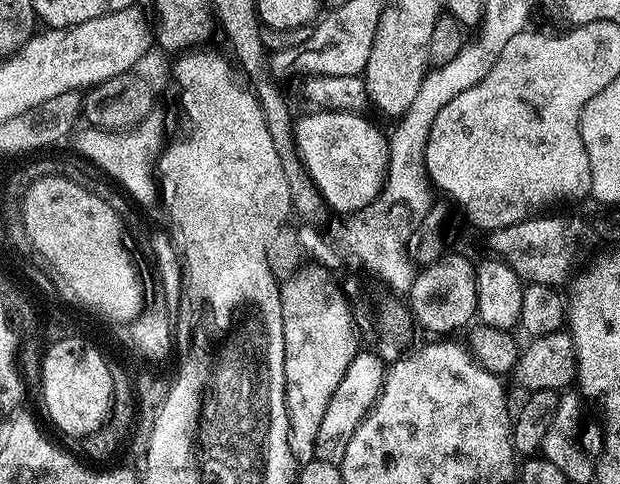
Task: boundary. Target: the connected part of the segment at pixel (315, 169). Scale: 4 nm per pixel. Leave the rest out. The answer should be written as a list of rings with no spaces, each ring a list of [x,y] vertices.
[[[342,111],[312,112],[314,115],[305,115],[296,120],[295,134],[297,136],[297,151],[301,160],[305,162],[309,176],[315,181],[319,193],[325,198],[325,203],[334,211],[352,213],[363,209],[385,185],[385,174],[389,172],[389,141],[386,132],[381,132],[373,123],[365,120],[364,114],[352,115]]]

